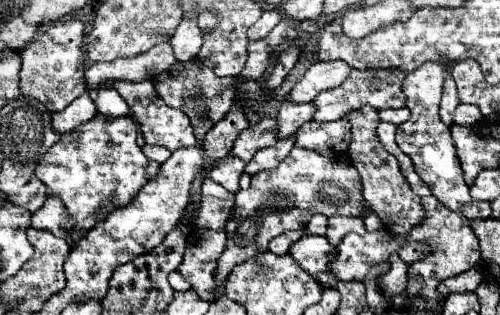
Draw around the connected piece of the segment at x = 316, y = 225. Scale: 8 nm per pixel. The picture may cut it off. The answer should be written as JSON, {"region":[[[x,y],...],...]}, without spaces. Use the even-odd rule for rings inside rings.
{"region":[[[315,214],[315,216],[309,220],[309,224],[307,224],[307,232],[309,232],[309,234],[325,236],[325,230],[327,230],[327,216]]]}

